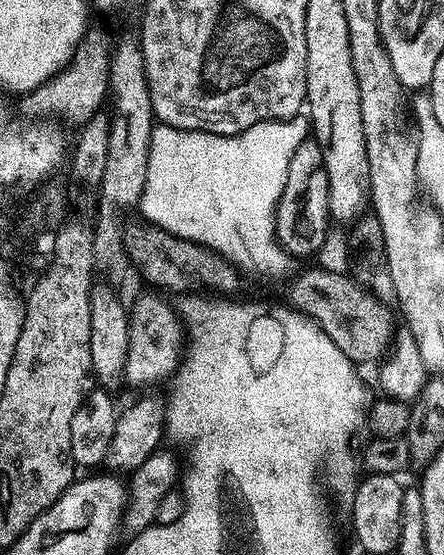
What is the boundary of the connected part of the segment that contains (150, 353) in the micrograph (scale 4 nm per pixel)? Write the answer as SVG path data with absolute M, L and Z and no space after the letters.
M150 293L154 295L142 295L139 297L138 300L135 301L133 304L132 302L129 304L128 310L130 312L130 328L128 329L128 355L126 357L126 360L124 361L122 374L124 376L125 382L130 382L132 386L134 387L146 387L149 385L149 383L158 383L161 381L161 379L169 380L171 376L177 372L180 364L182 363L184 359L184 339L182 343L182 333L184 337L184 323L182 320L182 323L180 320L178 320L178 315L176 312L173 311L172 308L169 307L168 304L165 303L164 300L161 299L163 296L158 293Z

